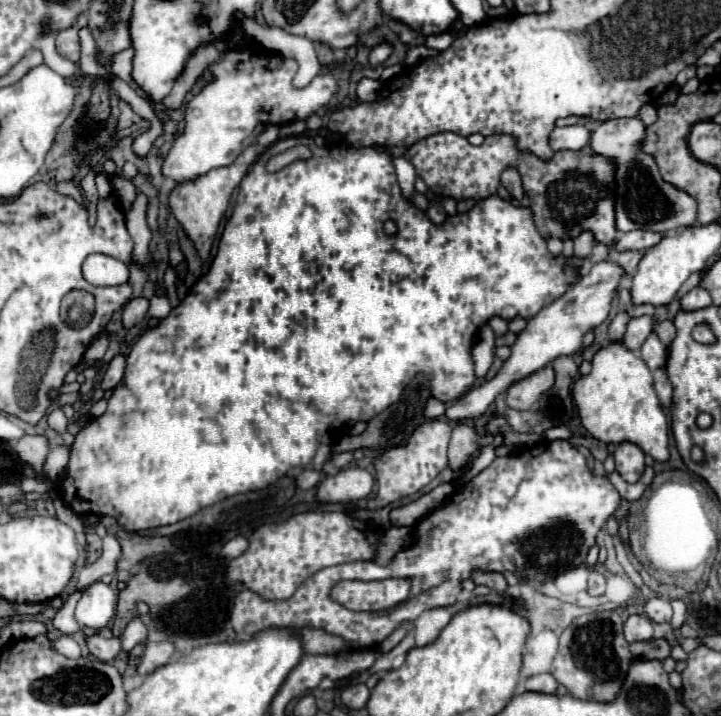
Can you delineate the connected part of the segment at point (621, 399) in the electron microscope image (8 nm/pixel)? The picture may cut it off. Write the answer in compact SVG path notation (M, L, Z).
M623 344L603 346L595 358L589 376L581 376L573 386L573 400L581 424L593 438L609 444L633 442L657 462L669 460L669 424L653 388L651 370Z

